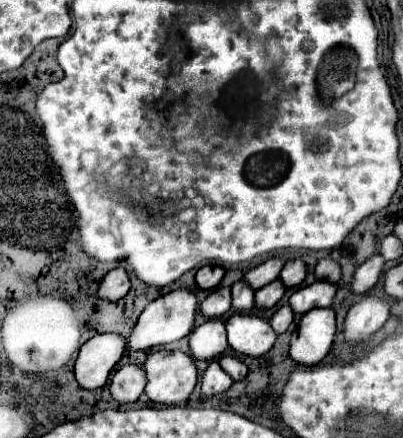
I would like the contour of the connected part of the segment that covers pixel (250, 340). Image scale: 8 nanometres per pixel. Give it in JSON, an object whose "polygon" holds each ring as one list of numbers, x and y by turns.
{"polygon":[[233,314,227,320,229,346,247,356,263,356,275,344,277,334,265,318,249,316,249,314]]}

